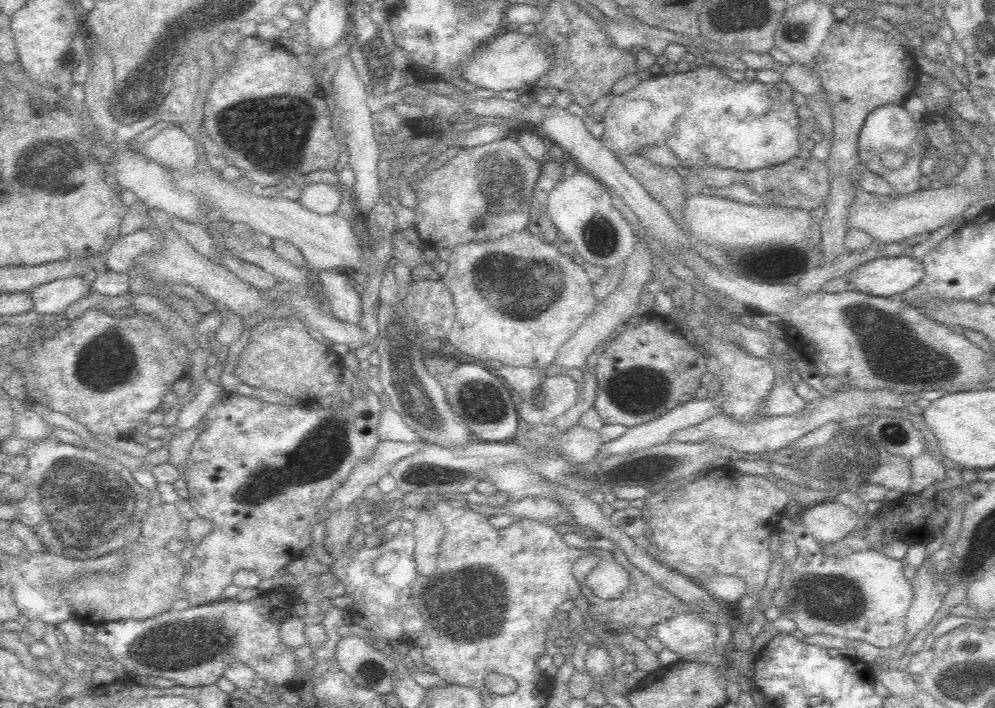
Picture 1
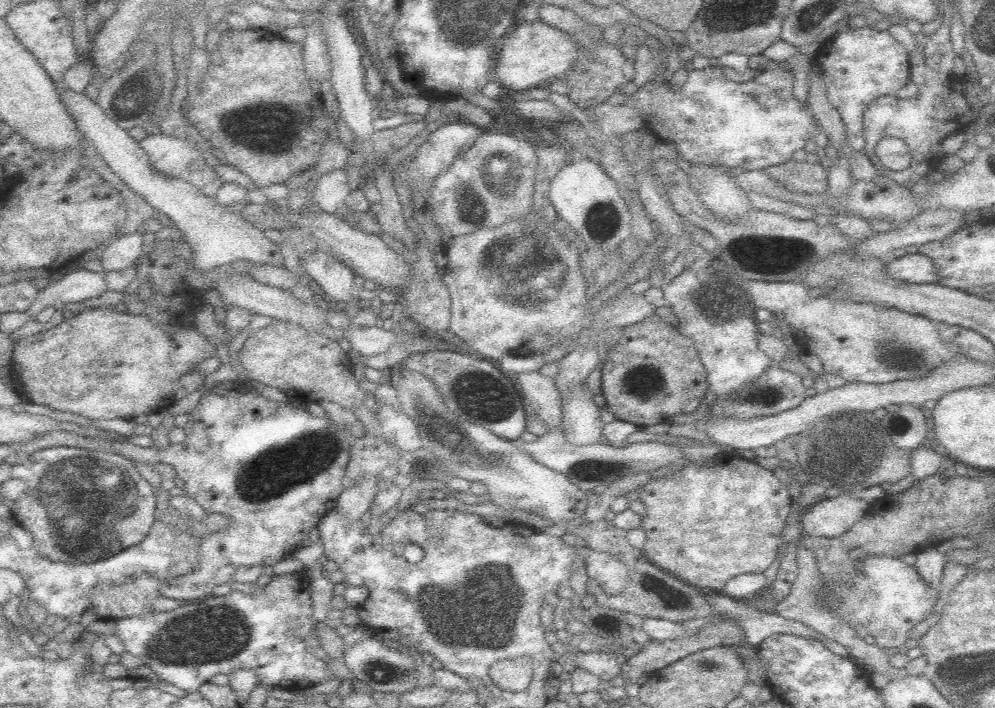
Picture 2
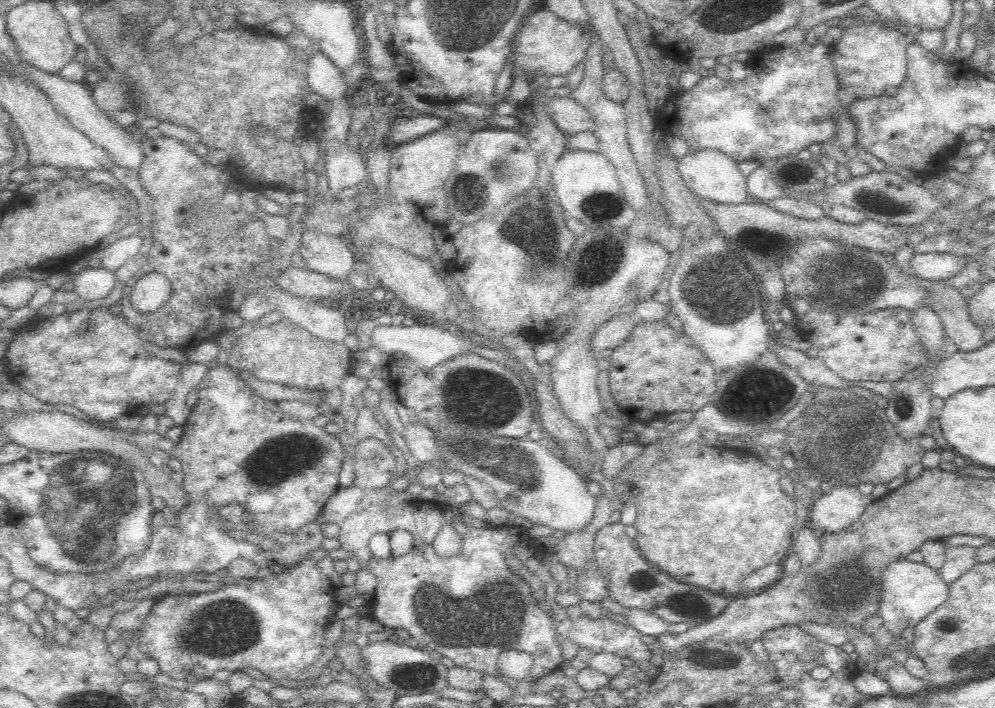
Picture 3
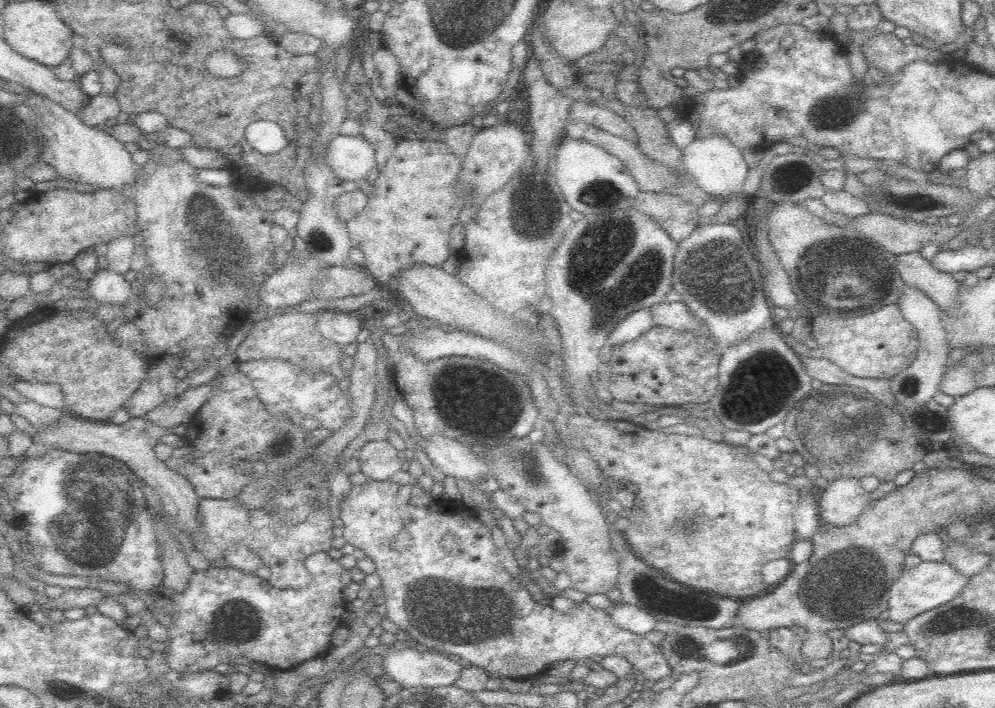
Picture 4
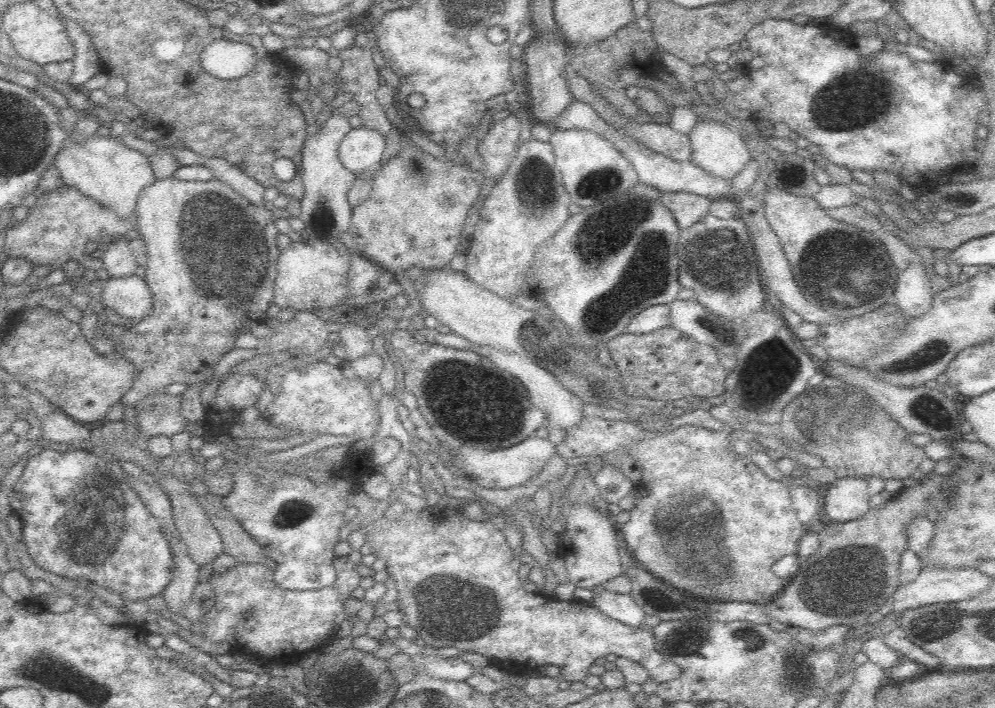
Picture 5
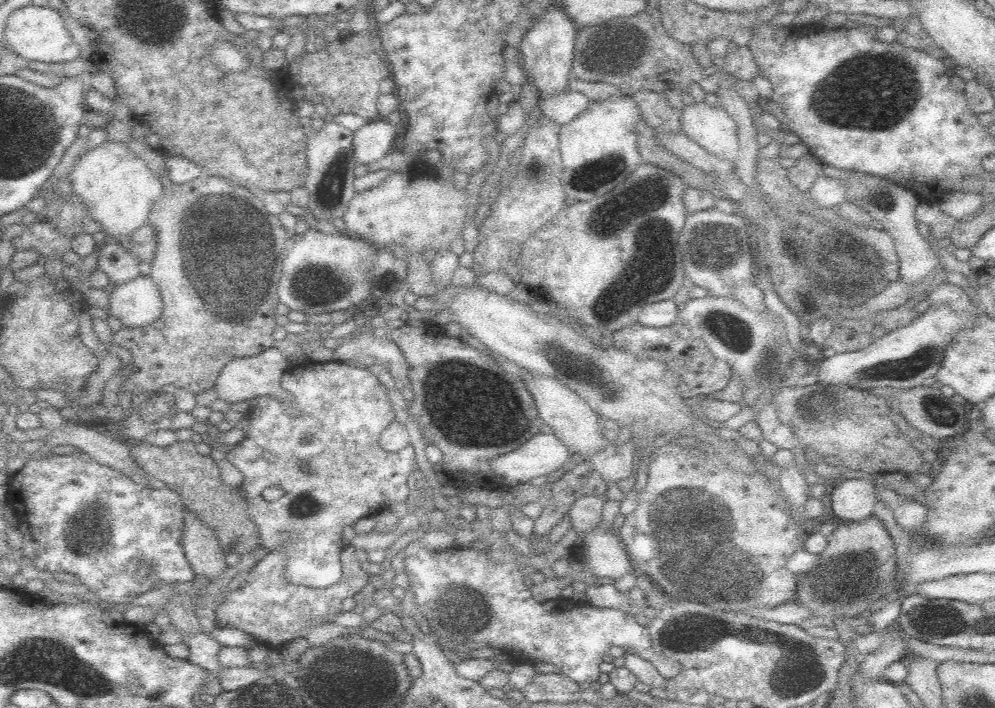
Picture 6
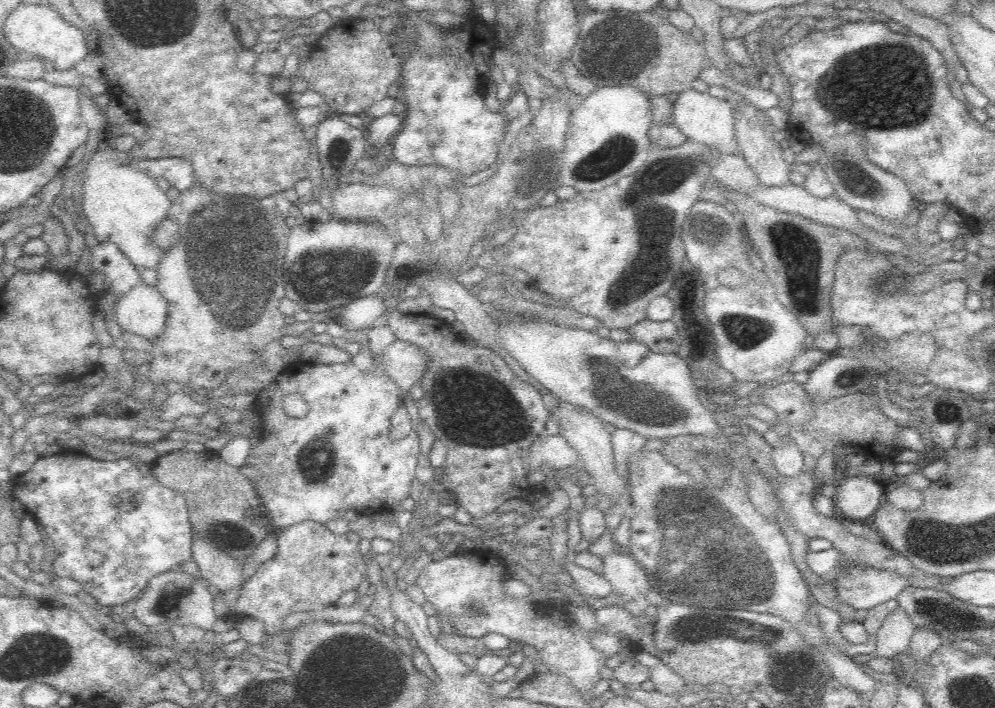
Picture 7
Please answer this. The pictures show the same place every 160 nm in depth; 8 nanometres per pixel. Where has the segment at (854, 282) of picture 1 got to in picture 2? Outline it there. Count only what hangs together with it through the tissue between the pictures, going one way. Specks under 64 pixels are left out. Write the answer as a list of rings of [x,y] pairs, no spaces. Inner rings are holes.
[[[920,252],[895,259],[890,257],[886,261],[886,271],[890,277],[902,282],[924,284],[938,280],[938,267],[930,257]]]

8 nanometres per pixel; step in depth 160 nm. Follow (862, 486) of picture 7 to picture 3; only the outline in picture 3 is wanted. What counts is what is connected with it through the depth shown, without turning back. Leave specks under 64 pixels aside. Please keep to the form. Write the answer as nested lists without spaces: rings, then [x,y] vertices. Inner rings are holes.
[[[854,486],[832,487],[830,492],[820,496],[810,506],[809,516],[807,518],[808,524],[818,533],[822,531],[831,533],[840,532],[848,528],[855,520],[858,520],[871,501],[871,495],[862,494],[860,489],[854,488]]]

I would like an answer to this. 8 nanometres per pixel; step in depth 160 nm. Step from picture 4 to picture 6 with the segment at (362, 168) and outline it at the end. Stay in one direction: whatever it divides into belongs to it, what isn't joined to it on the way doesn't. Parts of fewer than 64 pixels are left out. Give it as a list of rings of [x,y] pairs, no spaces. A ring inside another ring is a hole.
[[[385,118],[367,122],[355,132],[352,151],[356,164],[378,162],[392,151],[396,128]]]

